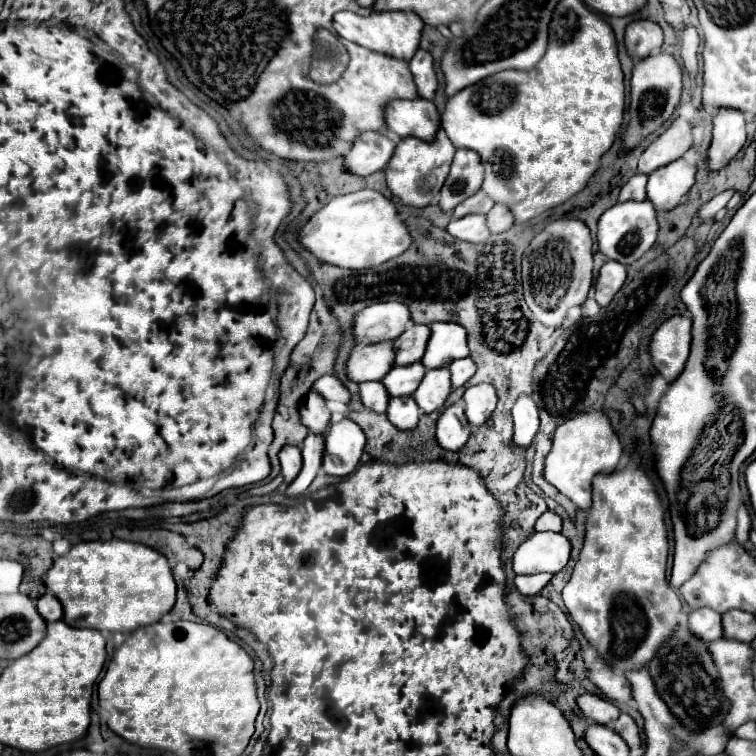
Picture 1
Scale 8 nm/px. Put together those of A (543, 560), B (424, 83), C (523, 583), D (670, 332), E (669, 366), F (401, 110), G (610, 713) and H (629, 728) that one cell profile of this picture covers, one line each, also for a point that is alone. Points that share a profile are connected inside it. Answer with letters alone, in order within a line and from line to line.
A
B
C
D E
F
G
H

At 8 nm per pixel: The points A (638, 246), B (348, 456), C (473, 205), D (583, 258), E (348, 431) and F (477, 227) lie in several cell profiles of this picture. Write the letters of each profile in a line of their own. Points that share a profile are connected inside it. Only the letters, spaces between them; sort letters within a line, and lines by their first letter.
A
B E
C
D
F

